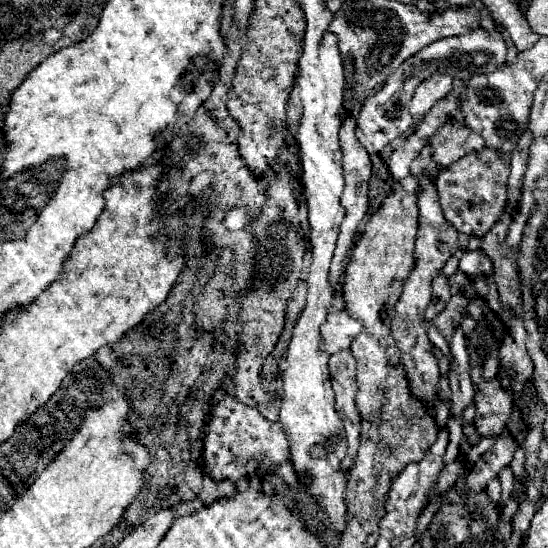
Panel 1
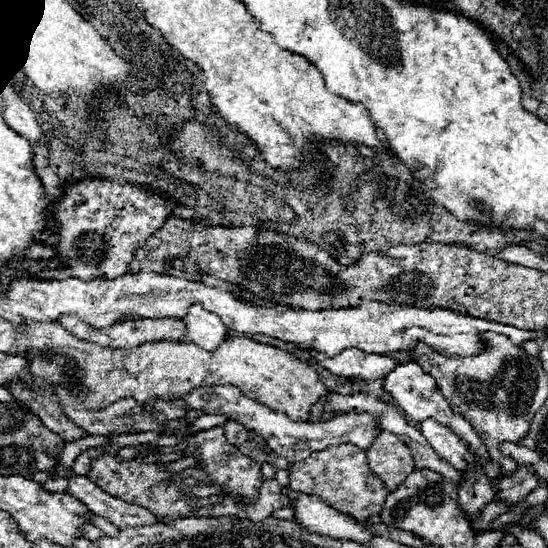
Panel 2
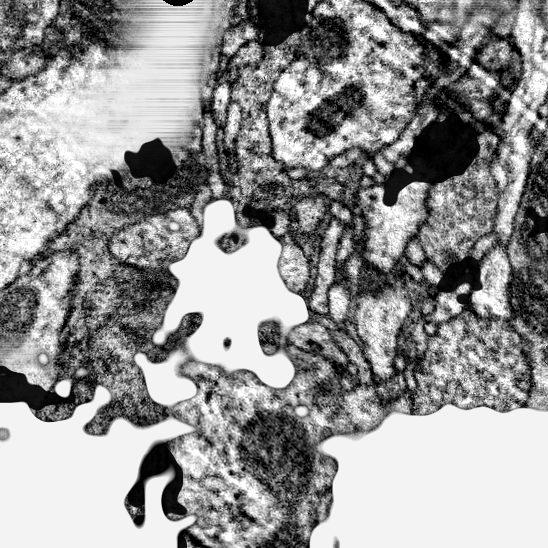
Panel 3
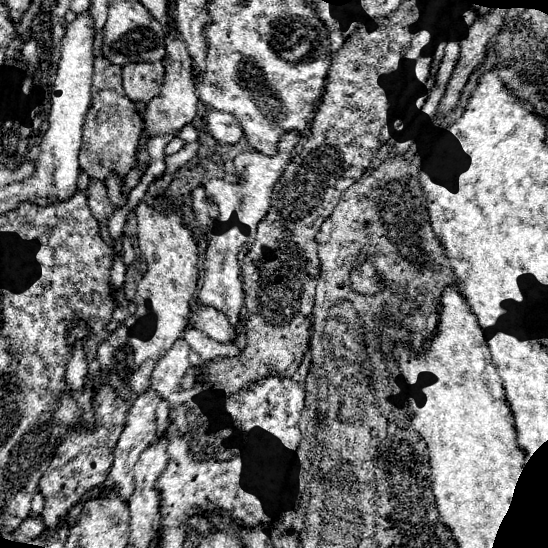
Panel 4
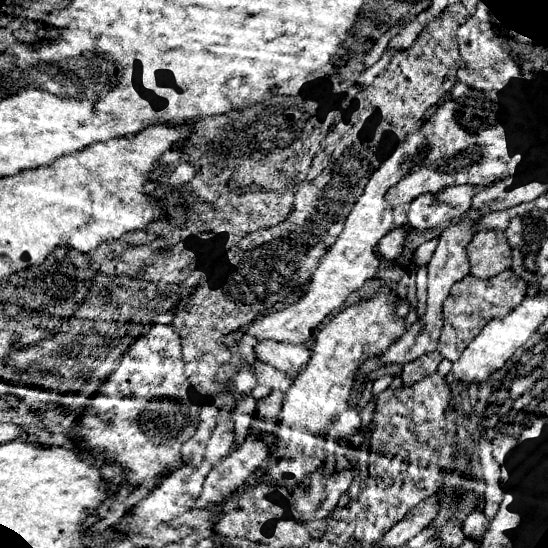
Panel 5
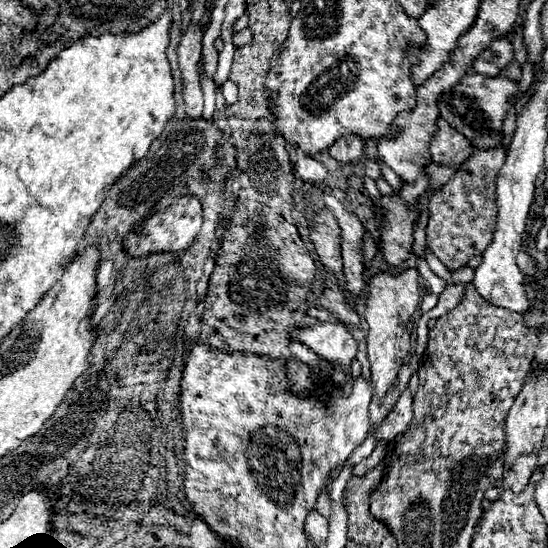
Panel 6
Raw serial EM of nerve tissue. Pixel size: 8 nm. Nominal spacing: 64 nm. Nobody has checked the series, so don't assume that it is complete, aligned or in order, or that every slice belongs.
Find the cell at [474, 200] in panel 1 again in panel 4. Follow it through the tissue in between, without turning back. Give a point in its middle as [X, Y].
[109, 134]

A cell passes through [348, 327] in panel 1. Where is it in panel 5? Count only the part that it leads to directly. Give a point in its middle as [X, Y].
[287, 357]

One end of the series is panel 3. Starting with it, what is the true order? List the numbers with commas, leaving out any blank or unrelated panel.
3, 6, 4, 5, 2, 1

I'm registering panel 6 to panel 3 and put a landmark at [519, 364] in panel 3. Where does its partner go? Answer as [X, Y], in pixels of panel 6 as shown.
[518, 351]

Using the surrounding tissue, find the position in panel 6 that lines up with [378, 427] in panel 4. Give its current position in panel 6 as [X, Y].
[120, 374]

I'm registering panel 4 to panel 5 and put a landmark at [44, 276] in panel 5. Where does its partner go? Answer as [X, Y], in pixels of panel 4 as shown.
[416, 473]

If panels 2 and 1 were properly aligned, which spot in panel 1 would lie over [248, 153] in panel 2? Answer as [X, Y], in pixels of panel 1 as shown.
[156, 310]

